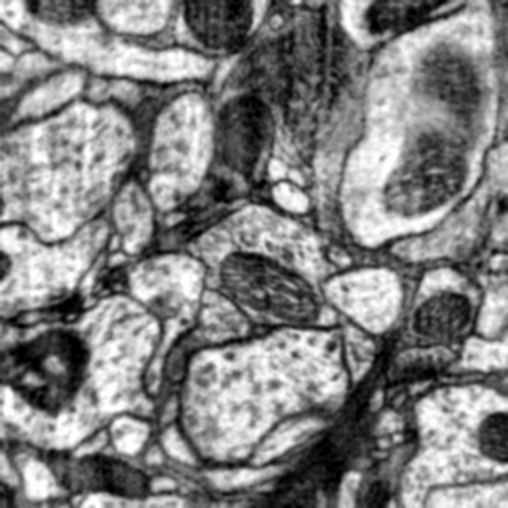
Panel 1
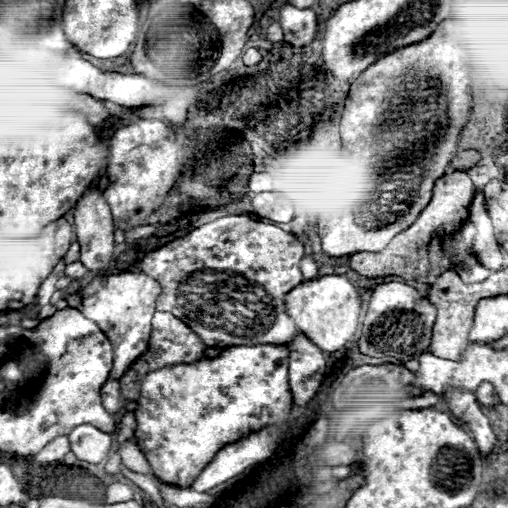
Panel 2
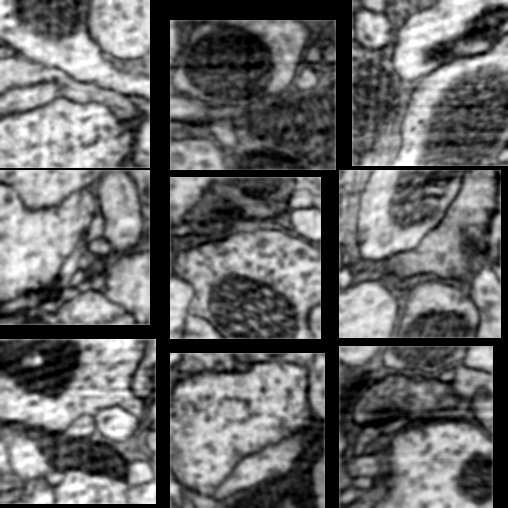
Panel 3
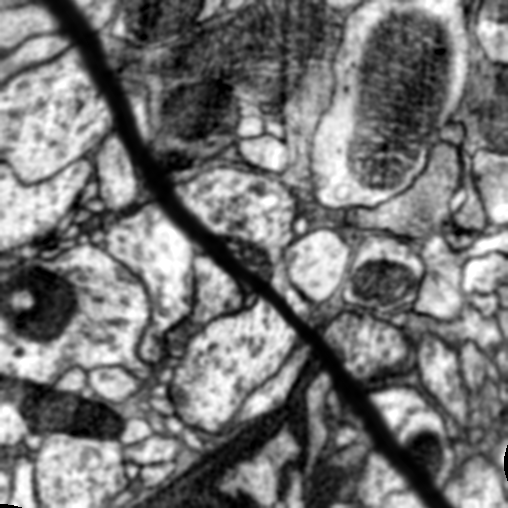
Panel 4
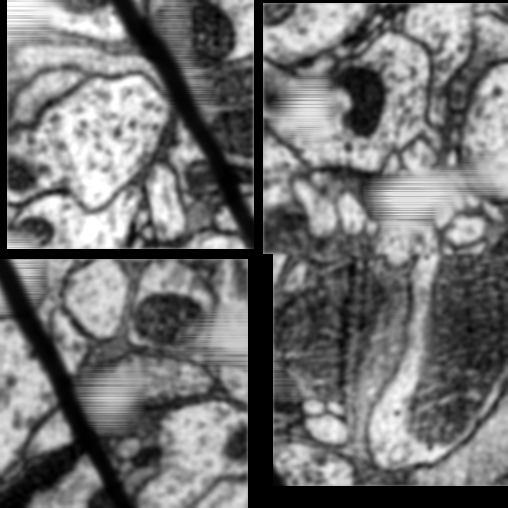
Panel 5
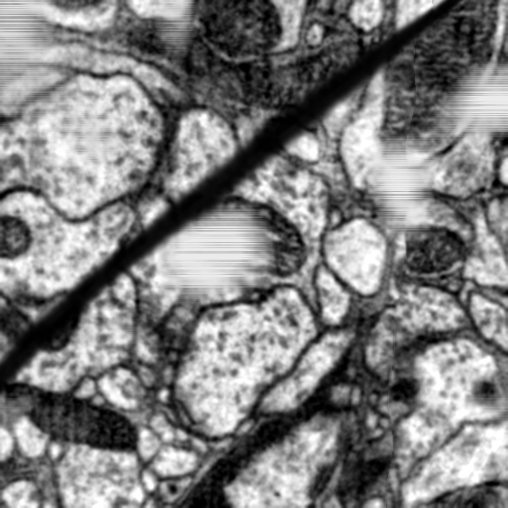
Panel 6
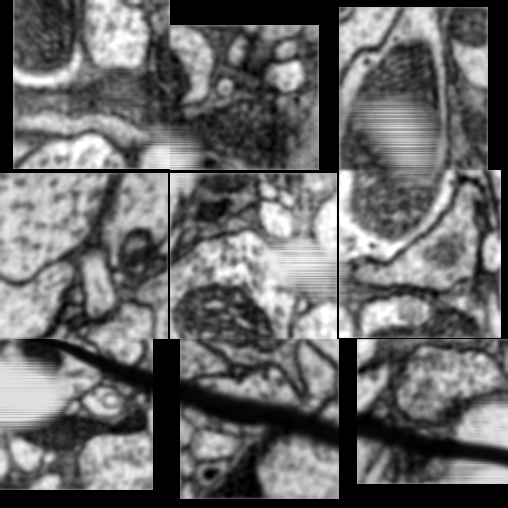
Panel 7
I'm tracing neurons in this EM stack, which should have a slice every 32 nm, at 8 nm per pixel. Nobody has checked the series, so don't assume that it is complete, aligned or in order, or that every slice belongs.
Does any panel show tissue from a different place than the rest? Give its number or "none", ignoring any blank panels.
none

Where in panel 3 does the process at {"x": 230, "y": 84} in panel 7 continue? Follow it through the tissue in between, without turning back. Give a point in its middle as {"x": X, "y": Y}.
{"x": 308, "y": 78}

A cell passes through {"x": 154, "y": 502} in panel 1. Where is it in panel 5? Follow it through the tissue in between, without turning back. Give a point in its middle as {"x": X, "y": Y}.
{"x": 466, "y": 230}

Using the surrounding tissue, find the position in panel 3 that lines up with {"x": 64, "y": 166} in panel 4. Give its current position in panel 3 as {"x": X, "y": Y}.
{"x": 67, "y": 195}

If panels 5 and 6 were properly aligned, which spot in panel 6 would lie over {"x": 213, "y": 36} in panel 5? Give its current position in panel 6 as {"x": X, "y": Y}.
{"x": 262, "y": 22}

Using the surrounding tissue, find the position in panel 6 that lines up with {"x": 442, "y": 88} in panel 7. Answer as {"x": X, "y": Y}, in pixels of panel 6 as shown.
{"x": 501, "y": 14}

